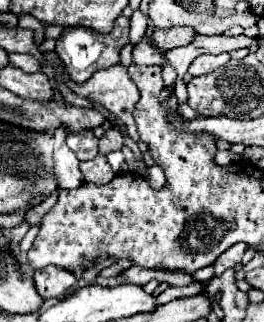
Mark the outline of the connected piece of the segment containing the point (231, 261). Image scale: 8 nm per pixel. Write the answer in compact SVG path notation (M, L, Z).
M237 243L237 245L229 247L223 255L219 255L217 261L213 263L215 275L221 275L225 269L231 269L231 267L239 265L239 263L241 263L241 257L243 257L243 253L245 253L245 249L247 249L247 247L245 247L243 243Z

